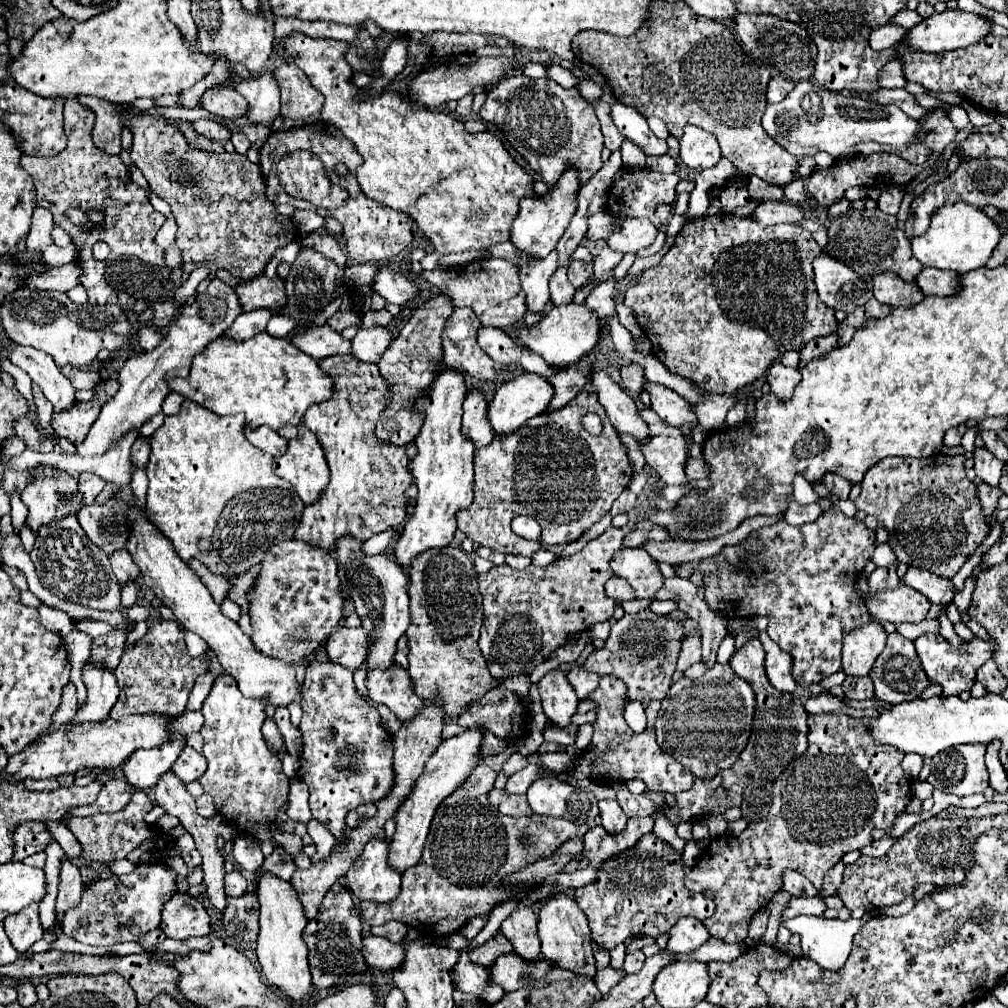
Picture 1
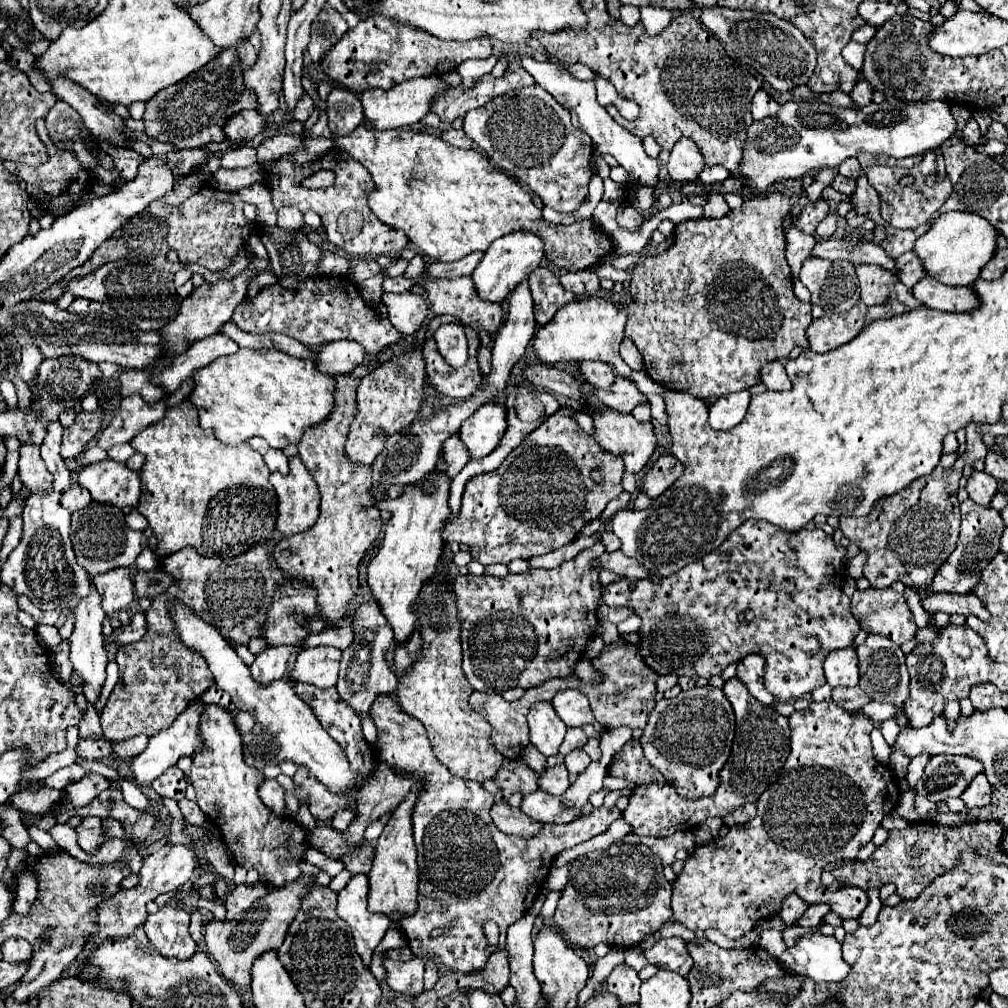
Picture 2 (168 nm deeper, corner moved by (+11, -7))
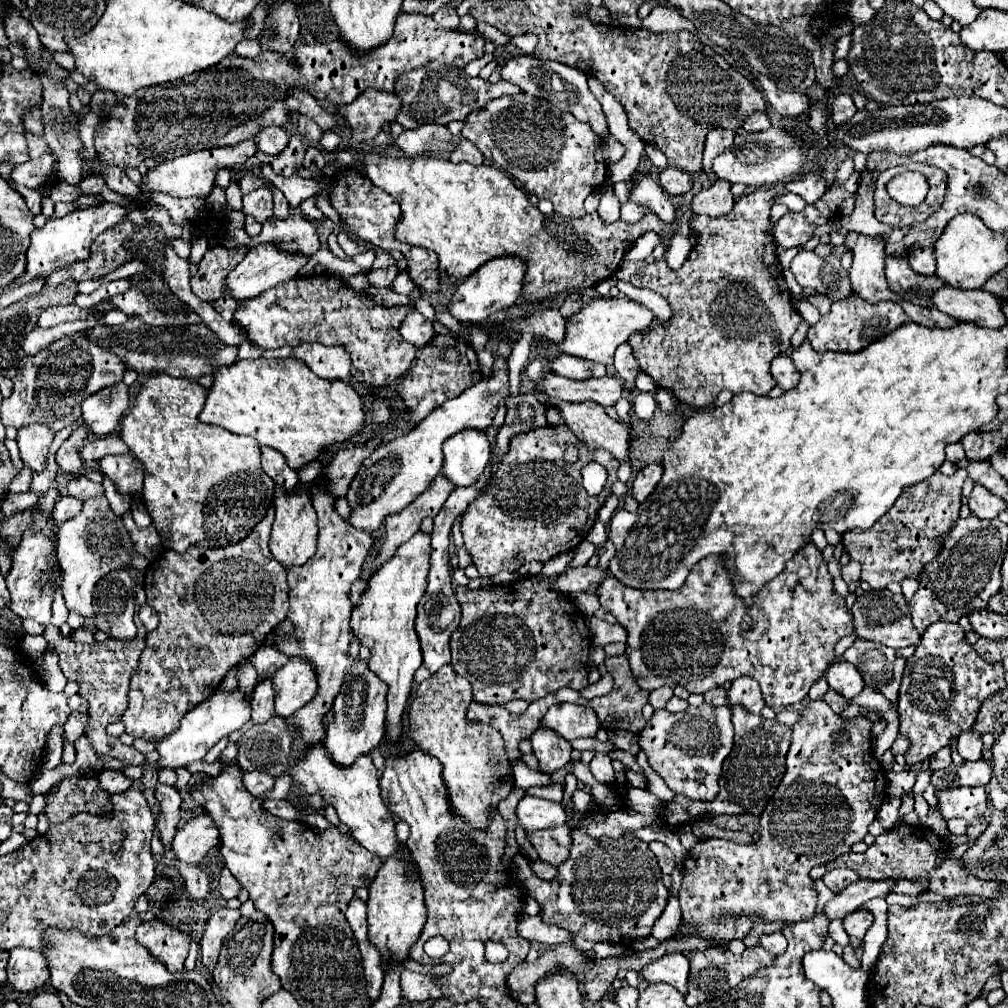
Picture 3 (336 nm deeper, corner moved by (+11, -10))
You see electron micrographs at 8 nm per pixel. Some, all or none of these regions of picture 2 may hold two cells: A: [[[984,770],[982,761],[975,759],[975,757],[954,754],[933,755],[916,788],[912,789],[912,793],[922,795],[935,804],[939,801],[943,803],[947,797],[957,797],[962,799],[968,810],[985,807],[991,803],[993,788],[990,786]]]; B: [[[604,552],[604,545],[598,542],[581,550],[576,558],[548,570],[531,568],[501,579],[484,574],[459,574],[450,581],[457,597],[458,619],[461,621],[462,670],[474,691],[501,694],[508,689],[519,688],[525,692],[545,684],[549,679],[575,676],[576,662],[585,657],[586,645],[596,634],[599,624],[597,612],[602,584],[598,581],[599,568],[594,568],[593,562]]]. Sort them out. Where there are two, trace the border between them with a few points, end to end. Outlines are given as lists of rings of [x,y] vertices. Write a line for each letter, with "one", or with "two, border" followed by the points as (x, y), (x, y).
A: two, border (983, 774), (980, 773), (959, 797)
B: one

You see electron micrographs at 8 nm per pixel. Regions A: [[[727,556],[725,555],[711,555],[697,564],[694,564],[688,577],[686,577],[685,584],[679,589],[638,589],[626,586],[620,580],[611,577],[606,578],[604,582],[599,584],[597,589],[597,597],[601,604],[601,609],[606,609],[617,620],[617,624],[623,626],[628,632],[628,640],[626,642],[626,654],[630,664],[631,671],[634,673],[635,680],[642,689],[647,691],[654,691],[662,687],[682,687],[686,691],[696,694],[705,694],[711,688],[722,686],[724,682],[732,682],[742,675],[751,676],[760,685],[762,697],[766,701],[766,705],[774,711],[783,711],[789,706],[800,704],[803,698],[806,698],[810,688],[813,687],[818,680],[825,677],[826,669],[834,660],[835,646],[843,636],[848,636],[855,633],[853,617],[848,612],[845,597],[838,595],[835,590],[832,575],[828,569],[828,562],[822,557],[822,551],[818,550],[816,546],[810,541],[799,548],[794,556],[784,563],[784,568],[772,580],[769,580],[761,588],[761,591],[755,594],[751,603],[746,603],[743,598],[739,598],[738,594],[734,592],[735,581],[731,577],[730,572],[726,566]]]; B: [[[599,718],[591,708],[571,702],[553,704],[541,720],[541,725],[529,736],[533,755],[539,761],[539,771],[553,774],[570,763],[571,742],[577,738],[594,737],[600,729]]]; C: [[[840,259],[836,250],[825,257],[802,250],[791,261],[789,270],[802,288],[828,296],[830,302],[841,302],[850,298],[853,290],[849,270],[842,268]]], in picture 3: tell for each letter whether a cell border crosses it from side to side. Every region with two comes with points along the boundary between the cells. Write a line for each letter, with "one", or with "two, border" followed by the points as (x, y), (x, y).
A: one
B: two, border (541, 726), (550, 727), (570, 743)
C: one

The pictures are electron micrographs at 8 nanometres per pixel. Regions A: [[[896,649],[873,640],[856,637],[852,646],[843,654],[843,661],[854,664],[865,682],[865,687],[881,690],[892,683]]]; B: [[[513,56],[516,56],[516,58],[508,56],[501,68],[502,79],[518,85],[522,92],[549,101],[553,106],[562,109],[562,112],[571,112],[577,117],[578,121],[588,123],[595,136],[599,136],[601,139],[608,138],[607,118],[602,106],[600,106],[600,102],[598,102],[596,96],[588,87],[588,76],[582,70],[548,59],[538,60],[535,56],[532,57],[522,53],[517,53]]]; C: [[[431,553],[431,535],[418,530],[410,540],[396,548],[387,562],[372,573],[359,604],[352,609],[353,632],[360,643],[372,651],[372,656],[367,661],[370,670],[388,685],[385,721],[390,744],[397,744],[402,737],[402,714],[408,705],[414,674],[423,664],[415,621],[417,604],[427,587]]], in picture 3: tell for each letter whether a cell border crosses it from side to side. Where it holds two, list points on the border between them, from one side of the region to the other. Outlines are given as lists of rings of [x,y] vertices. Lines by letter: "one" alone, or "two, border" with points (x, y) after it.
A: one
B: one
C: one

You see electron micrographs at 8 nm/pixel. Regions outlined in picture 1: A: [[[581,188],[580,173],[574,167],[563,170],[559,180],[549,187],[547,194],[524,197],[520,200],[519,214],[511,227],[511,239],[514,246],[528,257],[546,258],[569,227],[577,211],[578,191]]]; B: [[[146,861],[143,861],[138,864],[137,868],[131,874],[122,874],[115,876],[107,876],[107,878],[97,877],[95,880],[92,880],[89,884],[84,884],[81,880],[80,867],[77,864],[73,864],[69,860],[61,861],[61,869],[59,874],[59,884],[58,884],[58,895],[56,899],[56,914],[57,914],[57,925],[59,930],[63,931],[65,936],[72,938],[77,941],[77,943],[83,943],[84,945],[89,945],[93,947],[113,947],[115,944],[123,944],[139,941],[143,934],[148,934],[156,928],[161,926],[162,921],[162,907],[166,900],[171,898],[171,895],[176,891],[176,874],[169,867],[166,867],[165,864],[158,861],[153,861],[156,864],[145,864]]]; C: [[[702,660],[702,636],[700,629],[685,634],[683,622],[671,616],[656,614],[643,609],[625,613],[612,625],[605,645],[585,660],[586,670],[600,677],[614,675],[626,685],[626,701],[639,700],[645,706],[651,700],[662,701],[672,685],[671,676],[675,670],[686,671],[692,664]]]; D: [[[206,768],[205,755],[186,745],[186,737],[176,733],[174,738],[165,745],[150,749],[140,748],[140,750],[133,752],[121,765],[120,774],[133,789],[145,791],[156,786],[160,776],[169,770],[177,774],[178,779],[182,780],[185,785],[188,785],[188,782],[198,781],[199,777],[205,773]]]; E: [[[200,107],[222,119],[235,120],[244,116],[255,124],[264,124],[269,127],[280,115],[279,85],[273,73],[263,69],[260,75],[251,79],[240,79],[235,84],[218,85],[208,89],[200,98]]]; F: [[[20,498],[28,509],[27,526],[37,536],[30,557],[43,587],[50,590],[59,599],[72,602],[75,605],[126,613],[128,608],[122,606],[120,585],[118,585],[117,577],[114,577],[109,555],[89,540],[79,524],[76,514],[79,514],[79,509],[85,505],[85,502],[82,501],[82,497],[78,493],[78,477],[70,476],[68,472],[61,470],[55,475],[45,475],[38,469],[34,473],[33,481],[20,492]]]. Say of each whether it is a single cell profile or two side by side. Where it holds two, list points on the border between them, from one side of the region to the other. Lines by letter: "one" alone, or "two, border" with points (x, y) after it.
A: one
B: two, border (85, 885), (77, 903), (63, 915), (58, 924)
C: two, border (686, 634), (682, 639), (681, 648), (676, 659), (675, 665), (677, 668)
D: two, border (186, 745), (172, 763), (172, 769)
E: two, border (234, 84), (234, 89), (247, 105), (244, 113), (245, 116)
F: two, border (75, 515), (70, 513), (50, 526), (44, 525), (36, 534)

